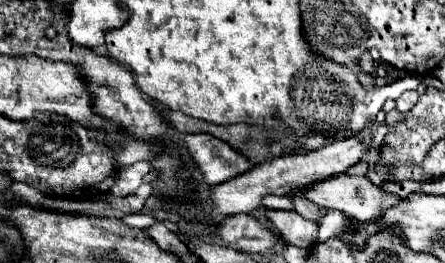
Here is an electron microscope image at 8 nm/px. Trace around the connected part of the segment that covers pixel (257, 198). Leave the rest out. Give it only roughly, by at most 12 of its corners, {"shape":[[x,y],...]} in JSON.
{"shape":[[390,132],[354,138],[268,160],[212,190],[212,212],[242,214],[268,194],[346,172]]}

